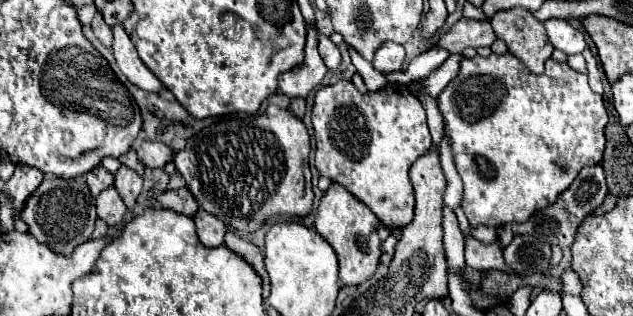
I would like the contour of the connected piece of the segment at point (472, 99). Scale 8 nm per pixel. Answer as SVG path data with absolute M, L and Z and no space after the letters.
M490 54L488 58L482 58L482 56L474 56L474 58L464 58L462 64L460 64L460 72L458 76L442 90L442 94L438 96L438 106L440 106L440 112L444 116L444 126L446 126L446 132L450 136L450 142L452 142L452 150L454 150L454 162L456 162L456 168L464 180L464 200L462 200L462 210L466 212L466 218L470 222L470 226L492 226L492 228L498 228L498 226L504 226L504 224L510 224L510 222L524 222L532 216L532 212L540 210L540 208L546 208L548 204L552 204L560 192L564 192L572 180L578 176L578 172L584 168L584 166L594 166L594 164L600 164L602 162L602 152L604 152L604 128L608 124L608 114L606 114L606 108L604 108L604 100L600 94L596 94L590 84L588 84L588 76L586 74L580 74L576 70L572 70L568 64L560 64L560 62L554 62L552 58L546 62L546 70L544 74L532 74L514 54Z

